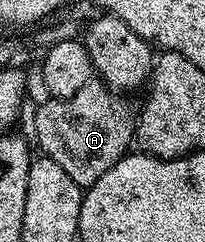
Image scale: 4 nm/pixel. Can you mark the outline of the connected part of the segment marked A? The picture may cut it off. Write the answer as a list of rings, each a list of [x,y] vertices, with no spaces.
[[[92,80],[77,92],[77,96],[68,98],[48,97],[47,102],[43,102],[35,110],[35,138],[39,141],[39,146],[46,157],[52,158],[81,188],[92,186],[117,160],[121,160],[129,153],[135,138],[135,127],[137,125],[136,115],[131,114],[131,106],[126,102],[122,93],[116,92],[110,86],[99,80]]]

